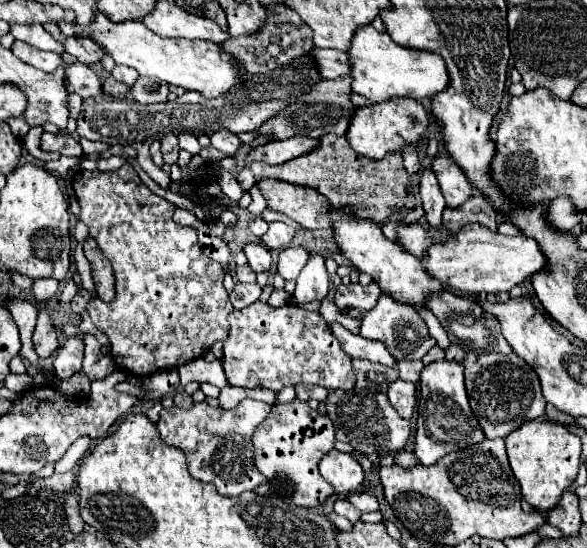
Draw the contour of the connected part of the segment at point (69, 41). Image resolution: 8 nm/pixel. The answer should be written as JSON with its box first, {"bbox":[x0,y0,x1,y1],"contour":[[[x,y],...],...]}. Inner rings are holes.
{"bbox":[44,23,106,65],"contour":[[[52,23],[52,25],[44,25],[44,29],[50,31],[52,37],[64,45],[64,49],[66,49],[68,55],[76,57],[76,59],[78,59],[80,63],[84,63],[84,65],[96,65],[96,63],[100,63],[102,57],[106,55],[106,51],[100,49],[100,45],[96,45],[96,43],[94,43],[92,39],[88,39],[88,37],[84,37],[84,39],[64,37],[64,35],[60,33],[58,25],[54,25],[54,23]]]}

